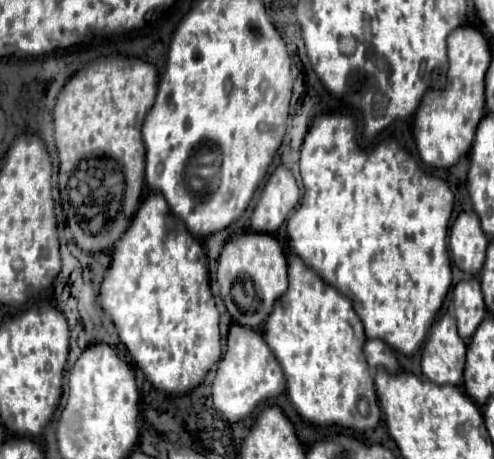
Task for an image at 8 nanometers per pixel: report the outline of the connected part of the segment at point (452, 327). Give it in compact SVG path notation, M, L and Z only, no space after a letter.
M445 313L433 323L423 349L421 369L425 377L439 385L461 385L465 351L467 345L457 331L455 317Z

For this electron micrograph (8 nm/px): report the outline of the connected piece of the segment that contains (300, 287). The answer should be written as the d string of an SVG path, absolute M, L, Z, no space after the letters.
M299 255L289 257L289 289L275 301L275 307L265 323L265 341L281 363L287 379L289 399L305 421L315 425L343 425L355 431L367 431L377 425L381 409L371 367L363 355L363 323L359 323L351 301L323 281L311 267L307 267Z

